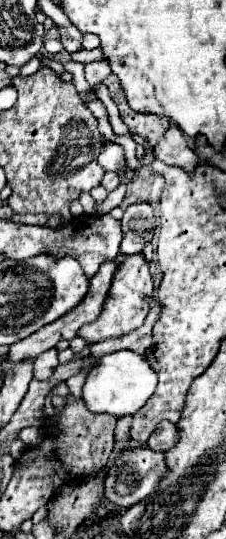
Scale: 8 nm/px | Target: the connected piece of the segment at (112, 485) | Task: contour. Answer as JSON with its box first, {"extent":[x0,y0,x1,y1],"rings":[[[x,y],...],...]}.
{"extent":[104,447,166,507],"rings":[[[136,447],[118,453],[110,459],[106,479],[104,479],[104,495],[110,503],[118,507],[132,507],[134,503],[146,499],[158,485],[160,477],[166,473],[166,461],[164,453],[152,451],[150,447]]]}

